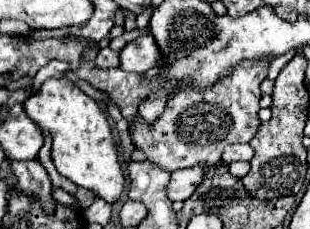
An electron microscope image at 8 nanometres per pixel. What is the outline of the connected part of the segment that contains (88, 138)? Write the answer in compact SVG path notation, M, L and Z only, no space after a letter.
M48 78L24 102L26 114L52 136L52 162L74 184L92 190L106 202L116 202L124 188L124 176L112 138L110 122L100 106L66 78Z

